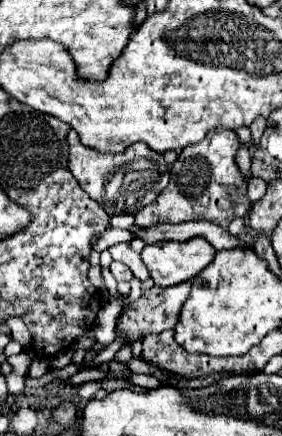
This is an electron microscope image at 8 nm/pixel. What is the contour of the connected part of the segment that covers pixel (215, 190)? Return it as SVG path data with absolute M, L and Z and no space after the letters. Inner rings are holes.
M217 128L209 132L205 140L183 150L171 168L171 180L159 196L135 212L135 224L147 228L159 222L179 224L187 220L207 220L227 228L233 218L247 216L251 202L247 198L247 178L239 172L235 164L235 154L239 150L239 138L235 132Z

